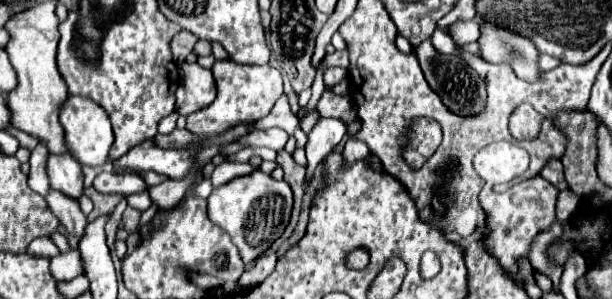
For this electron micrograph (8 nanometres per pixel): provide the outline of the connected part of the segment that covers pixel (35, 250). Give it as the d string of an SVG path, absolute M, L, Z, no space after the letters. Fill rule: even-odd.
M38 240L28 246L28 252L32 256L44 256L44 258L54 258L56 254L60 254L58 246L52 244L52 240Z

